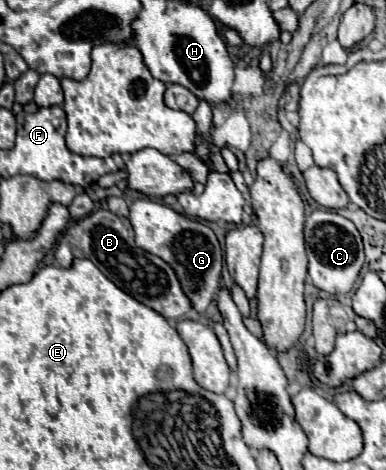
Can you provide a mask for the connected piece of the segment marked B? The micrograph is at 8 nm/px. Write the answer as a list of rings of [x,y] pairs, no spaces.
[[[98,208],[92,214],[70,224],[56,242],[54,256],[62,268],[68,268],[72,264],[72,258],[92,260],[108,280],[112,280],[118,288],[122,288],[138,302],[156,310],[166,320],[180,320],[192,310],[192,302],[188,300],[188,296],[184,296],[180,280],[176,280],[172,266],[158,256],[152,256],[138,248],[134,244],[134,230],[130,220],[126,216],[116,216],[106,208]]]

